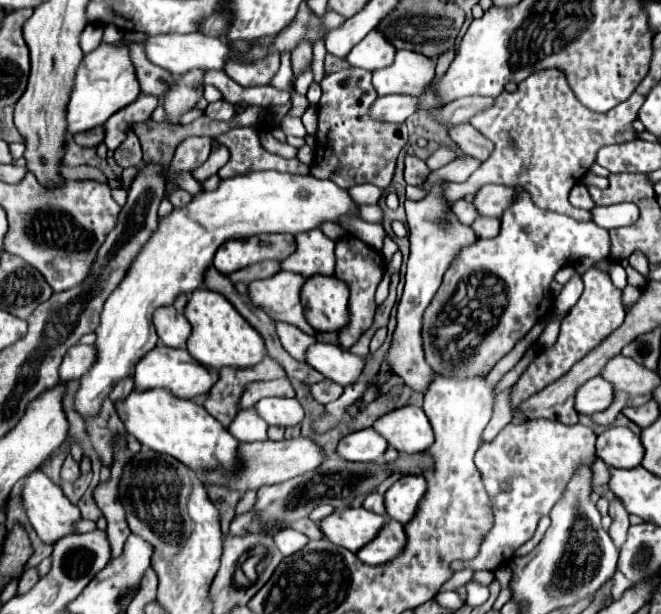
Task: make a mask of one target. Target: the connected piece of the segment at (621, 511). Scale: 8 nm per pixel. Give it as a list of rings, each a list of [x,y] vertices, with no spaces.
[[[612,497],[610,501],[610,509],[608,509],[610,517],[612,517],[612,525],[608,529],[612,541],[616,547],[620,547],[626,541],[626,531],[628,531],[628,511],[624,509],[622,501],[618,497]]]

